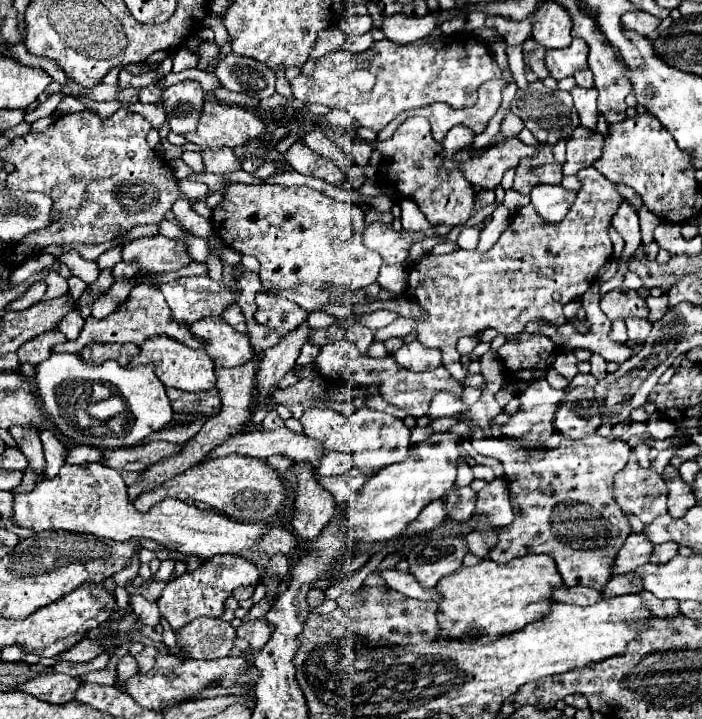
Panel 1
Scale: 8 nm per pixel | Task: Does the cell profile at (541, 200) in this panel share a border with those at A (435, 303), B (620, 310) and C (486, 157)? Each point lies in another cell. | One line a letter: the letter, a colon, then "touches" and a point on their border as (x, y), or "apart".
A: touches (549, 222)
B: apart
C: apart

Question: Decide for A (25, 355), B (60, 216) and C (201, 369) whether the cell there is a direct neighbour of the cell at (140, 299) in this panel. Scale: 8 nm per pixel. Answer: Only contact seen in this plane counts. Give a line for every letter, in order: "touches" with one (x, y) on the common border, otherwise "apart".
A: touches (58, 343)
B: apart
C: touches (173, 339)

